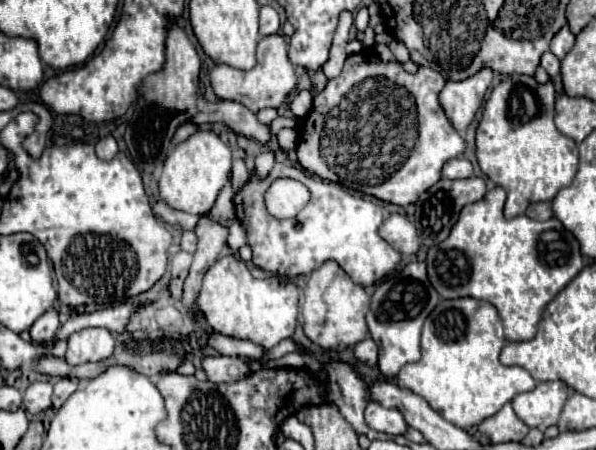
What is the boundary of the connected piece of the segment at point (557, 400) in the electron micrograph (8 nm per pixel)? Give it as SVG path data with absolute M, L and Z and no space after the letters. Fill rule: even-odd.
M538 382L534 390L518 394L512 400L512 408L526 426L544 432L548 426L558 422L566 398L568 386L564 382Z

